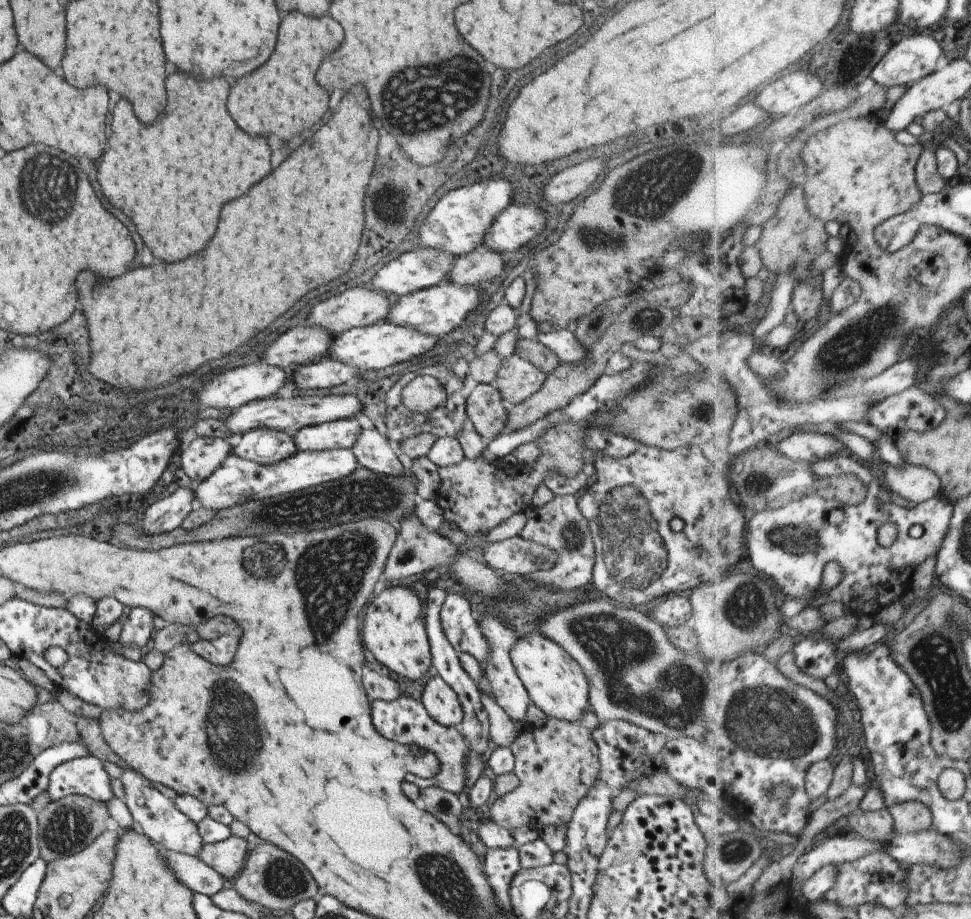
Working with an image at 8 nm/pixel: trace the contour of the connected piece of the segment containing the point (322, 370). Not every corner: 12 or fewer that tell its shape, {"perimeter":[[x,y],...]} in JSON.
{"perimeter":[[324,358],[290,373],[297,388],[326,390],[363,372]]}

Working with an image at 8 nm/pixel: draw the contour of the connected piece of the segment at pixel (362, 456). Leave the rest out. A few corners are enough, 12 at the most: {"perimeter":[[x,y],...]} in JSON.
{"perimeter":[[376,427],[351,449],[359,466],[402,476],[405,468]]}

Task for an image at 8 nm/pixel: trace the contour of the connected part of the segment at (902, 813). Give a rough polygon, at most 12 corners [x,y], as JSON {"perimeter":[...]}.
{"perimeter":[[924,802],[889,807],[896,832],[928,831],[934,814]]}

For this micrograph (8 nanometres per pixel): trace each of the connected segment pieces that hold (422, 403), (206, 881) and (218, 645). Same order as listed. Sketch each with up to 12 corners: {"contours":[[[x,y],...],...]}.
{"contours":[[[417,375],[401,392],[404,406],[423,415],[443,406],[446,388]],[[156,848],[174,878],[212,898],[225,879],[199,858]],[[238,632],[189,647],[210,664],[226,667],[234,658]]]}

